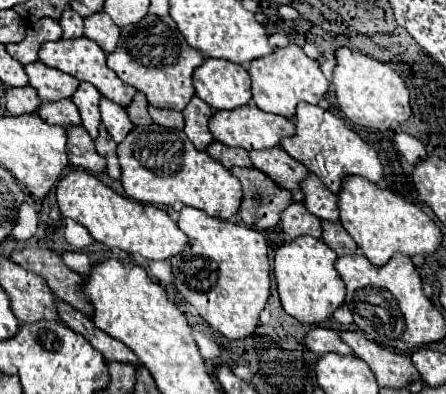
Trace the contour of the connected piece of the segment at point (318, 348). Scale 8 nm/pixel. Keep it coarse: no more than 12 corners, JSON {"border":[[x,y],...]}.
{"border":[[314,327],[306,335],[312,353],[354,355],[338,331]]}

